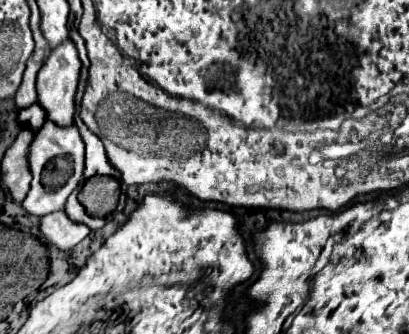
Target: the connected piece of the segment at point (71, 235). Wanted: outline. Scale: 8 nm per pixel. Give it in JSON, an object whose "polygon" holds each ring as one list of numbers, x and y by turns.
{"polygon":[[64,210,46,214,40,220,40,230,46,236,48,244,56,246,58,250,72,250,90,234,90,228,86,224,70,220]]}

